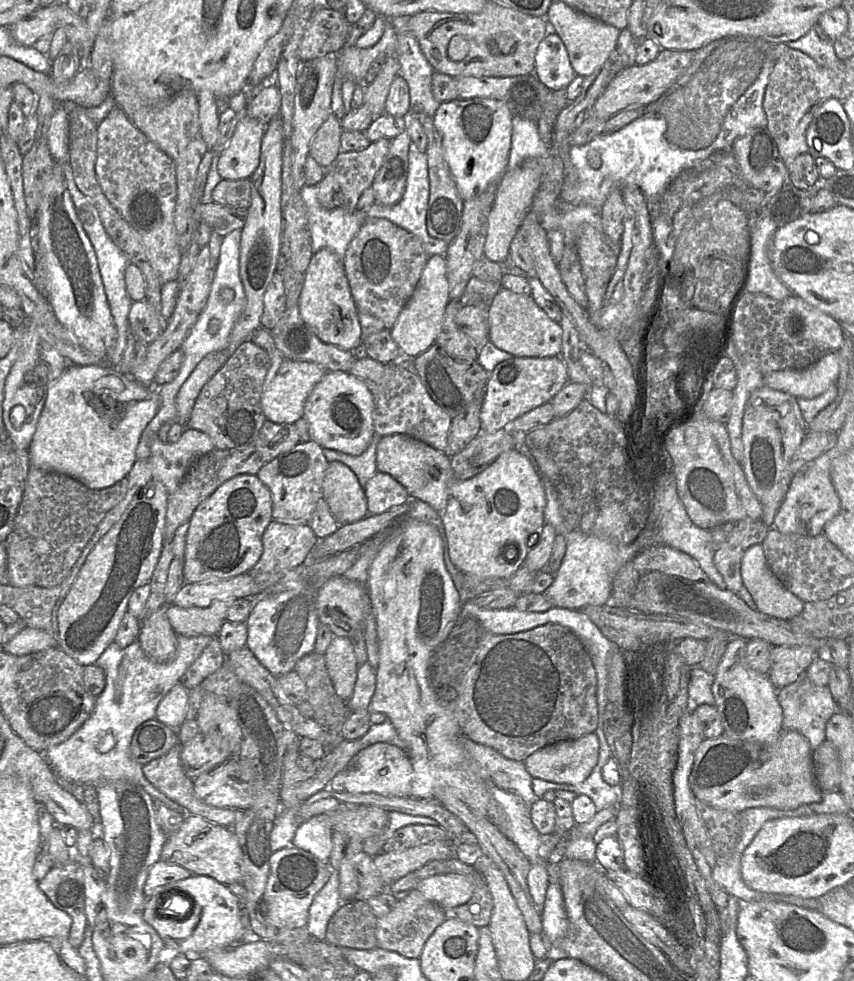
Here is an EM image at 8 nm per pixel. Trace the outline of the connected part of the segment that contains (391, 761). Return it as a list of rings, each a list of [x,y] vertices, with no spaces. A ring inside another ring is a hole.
[[[378,742],[370,745],[353,758],[344,771],[347,793],[410,797],[411,783],[414,778],[412,761],[405,750],[392,744]]]

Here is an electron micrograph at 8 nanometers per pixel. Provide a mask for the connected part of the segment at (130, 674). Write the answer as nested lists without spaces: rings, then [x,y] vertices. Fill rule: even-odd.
[[[177,635],[175,656],[164,663],[148,658],[138,640],[124,648],[113,641],[95,662],[106,674],[106,686],[96,698],[92,714],[67,740],[39,752],[43,753],[58,779],[93,785],[105,781],[127,780],[141,786],[153,800],[159,801],[159,804],[185,812],[180,805],[159,792],[146,779],[142,772],[143,766],[135,763],[130,757],[130,744],[136,729],[144,722],[155,719],[160,701],[180,683],[180,678],[211,639],[211,636],[205,635]]]

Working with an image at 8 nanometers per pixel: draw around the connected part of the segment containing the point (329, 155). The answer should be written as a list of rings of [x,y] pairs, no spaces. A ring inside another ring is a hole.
[[[331,113],[314,134],[309,155],[322,168],[327,168],[341,151],[342,131],[340,119]]]

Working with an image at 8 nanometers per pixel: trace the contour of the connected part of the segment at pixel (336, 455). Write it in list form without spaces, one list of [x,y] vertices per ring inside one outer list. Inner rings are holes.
[[[375,435],[361,455],[349,455],[328,448],[323,448],[323,452],[329,462],[340,462],[351,469],[364,488],[367,481],[377,472],[376,451],[381,438]]]

